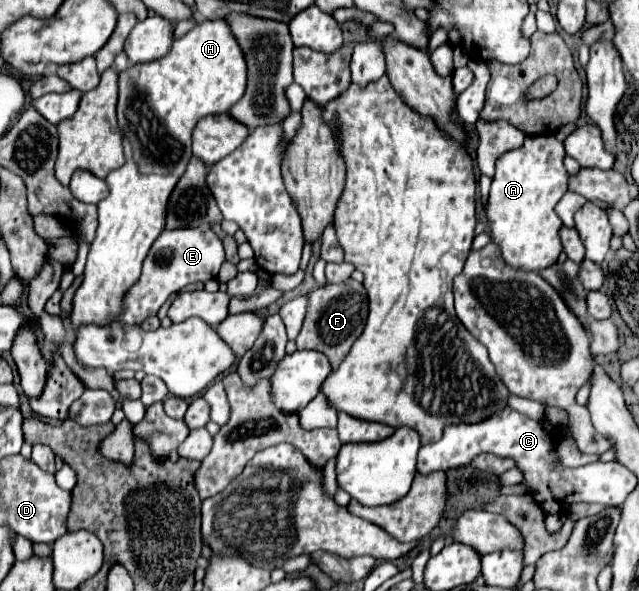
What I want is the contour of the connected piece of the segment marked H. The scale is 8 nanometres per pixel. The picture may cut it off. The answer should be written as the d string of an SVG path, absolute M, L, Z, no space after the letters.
M201 21L187 35L175 39L171 51L149 63L135 63L129 69L119 73L119 103L117 103L117 119L119 129L123 133L123 149L125 149L125 165L117 171L111 171L105 179L109 185L109 197L103 199L99 207L99 229L97 237L91 243L85 279L75 293L73 299L73 329L85 323L109 325L113 317L121 309L121 295L139 279L141 263L151 249L153 241L165 229L167 215L167 199L185 173L185 167L191 159L191 139L193 129L201 117L227 113L247 89L247 61L237 45L237 39L231 27L217 21Z

